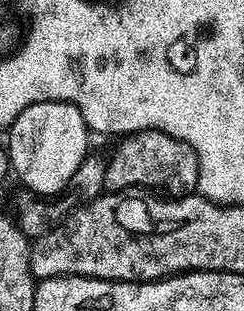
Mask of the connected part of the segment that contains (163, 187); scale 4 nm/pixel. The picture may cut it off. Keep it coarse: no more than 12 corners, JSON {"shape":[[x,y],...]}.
{"shape":[[138,130],[106,159],[104,191],[196,193],[199,157]]}

